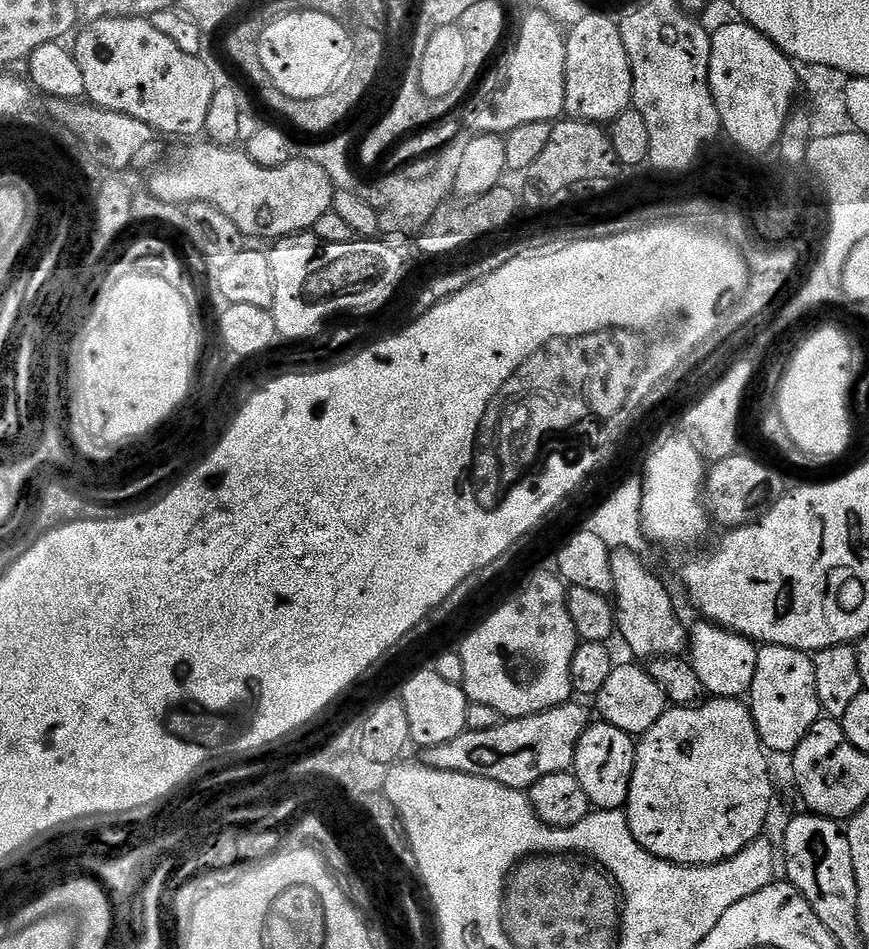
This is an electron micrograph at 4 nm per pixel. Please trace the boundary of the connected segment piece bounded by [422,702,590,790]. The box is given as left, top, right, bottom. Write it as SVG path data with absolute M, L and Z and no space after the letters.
M569 702L559 708L551 708L533 716L517 716L505 719L494 730L478 730L477 732L464 731L458 738L450 738L450 742L442 742L442 746L425 748L422 752L422 763L434 770L446 770L458 774L470 774L474 778L486 778L490 782L498 782L507 788L531 789L534 782L544 776L558 774L571 769L574 754L578 746L578 738L588 729L590 717L580 702Z

